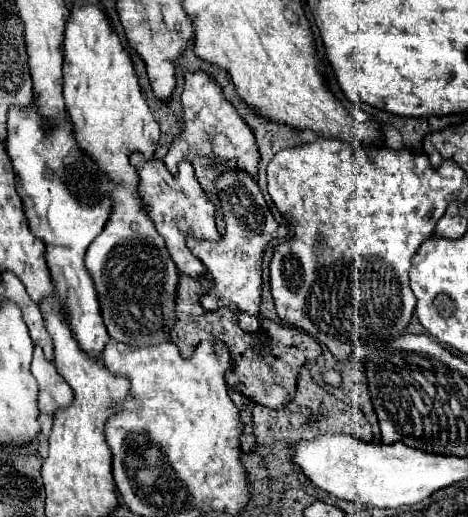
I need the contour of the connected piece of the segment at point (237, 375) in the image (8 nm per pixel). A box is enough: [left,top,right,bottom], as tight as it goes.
[172,275,322,409]

